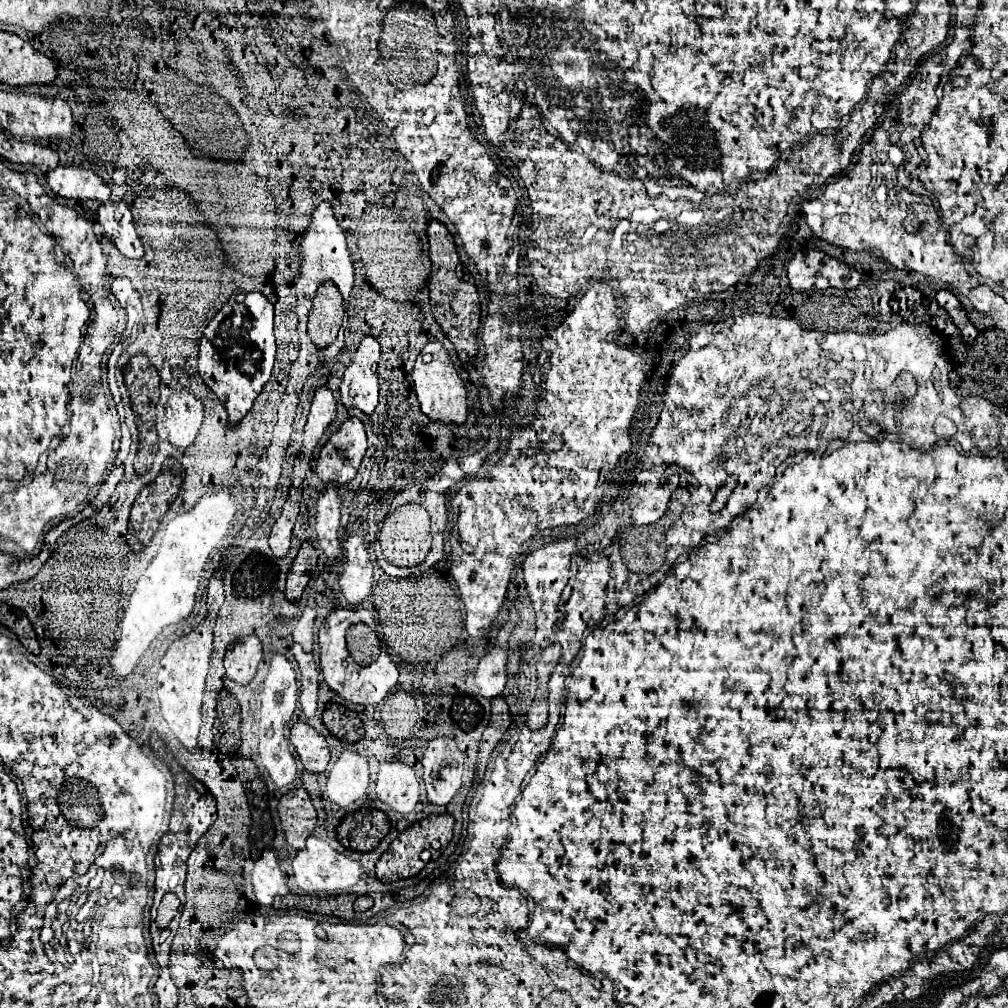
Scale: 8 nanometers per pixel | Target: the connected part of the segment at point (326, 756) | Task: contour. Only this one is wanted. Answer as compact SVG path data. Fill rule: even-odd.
M296 723L290 729L290 741L296 747L296 753L304 765L304 769L320 773L326 769L330 761L330 751L326 739L308 723Z

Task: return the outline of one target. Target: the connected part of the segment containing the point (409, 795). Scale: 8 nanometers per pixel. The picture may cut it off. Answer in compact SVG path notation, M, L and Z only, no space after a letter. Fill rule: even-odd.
M394 763L394 769L380 769L376 777L376 797L394 811L412 813L420 801L416 771L404 763Z

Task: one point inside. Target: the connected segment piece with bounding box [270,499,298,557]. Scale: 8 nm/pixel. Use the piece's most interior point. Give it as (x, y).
(281, 533)

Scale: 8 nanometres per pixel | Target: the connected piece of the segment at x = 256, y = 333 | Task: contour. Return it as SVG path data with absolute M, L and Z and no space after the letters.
M246 293L244 301L226 301L218 315L208 323L200 343L198 371L204 383L226 405L230 425L236 425L252 409L256 397L266 385L276 355L274 343L274 307L262 293Z

